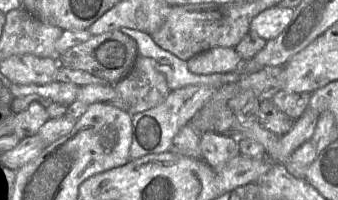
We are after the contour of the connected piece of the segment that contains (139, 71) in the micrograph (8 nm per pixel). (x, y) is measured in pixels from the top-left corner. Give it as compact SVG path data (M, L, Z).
M138 56L133 70L115 90L128 105L133 116L161 104L171 92L165 74L157 69L153 58Z

